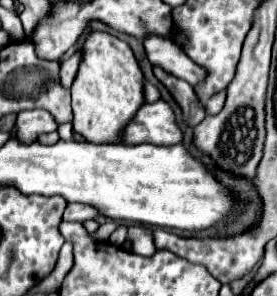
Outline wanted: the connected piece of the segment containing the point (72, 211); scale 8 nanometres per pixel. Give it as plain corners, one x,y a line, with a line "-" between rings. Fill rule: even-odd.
67,204
63,214
63,220
75,220
75,222
85,222
95,218
101,218
101,212
89,204

